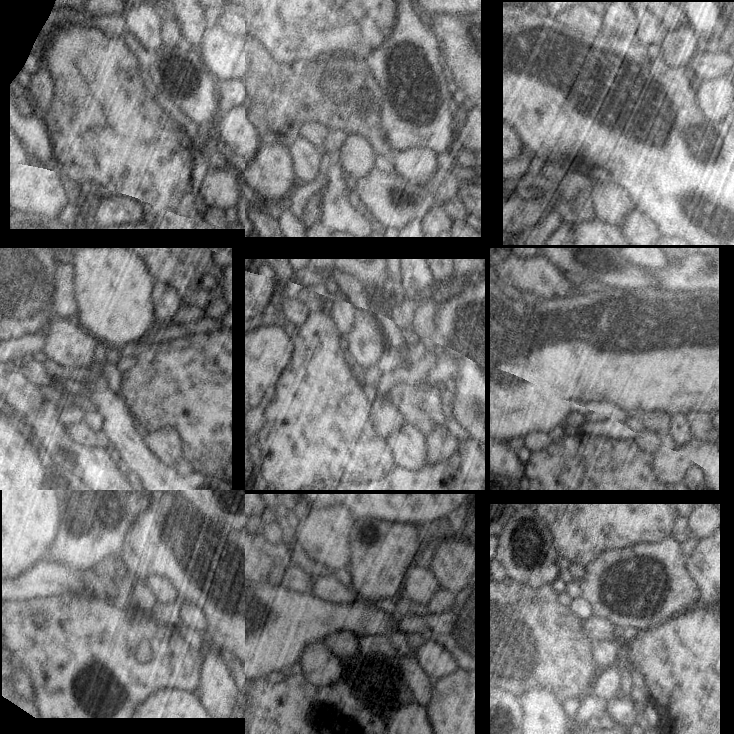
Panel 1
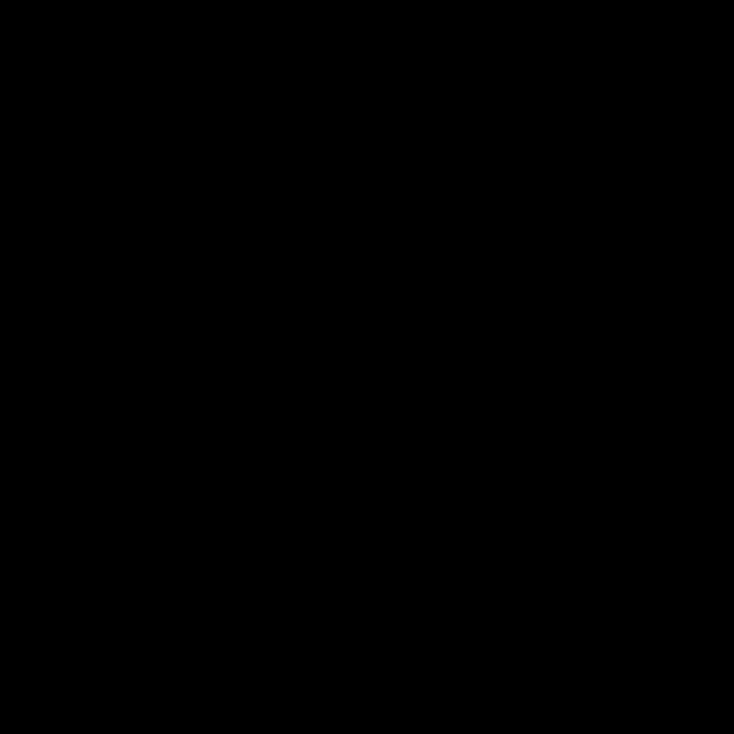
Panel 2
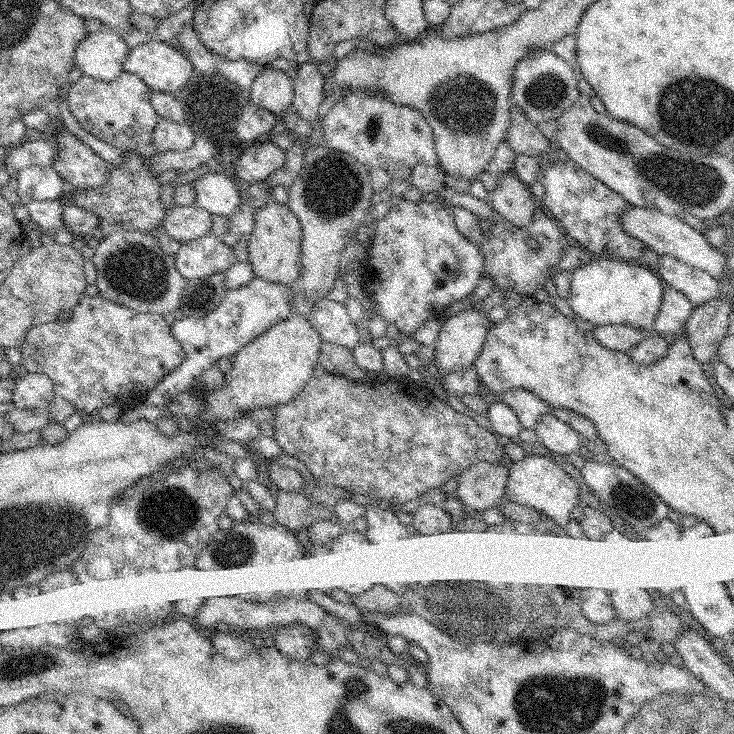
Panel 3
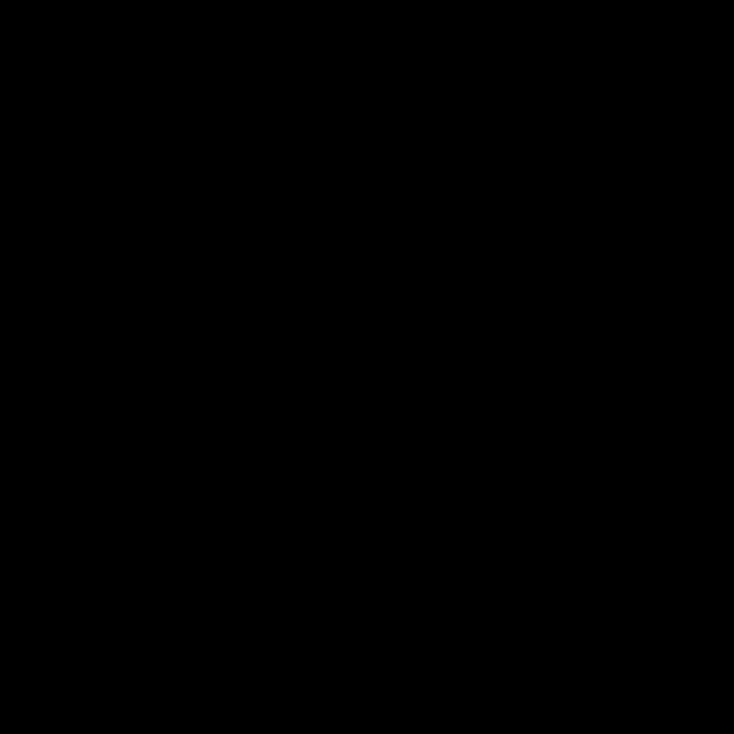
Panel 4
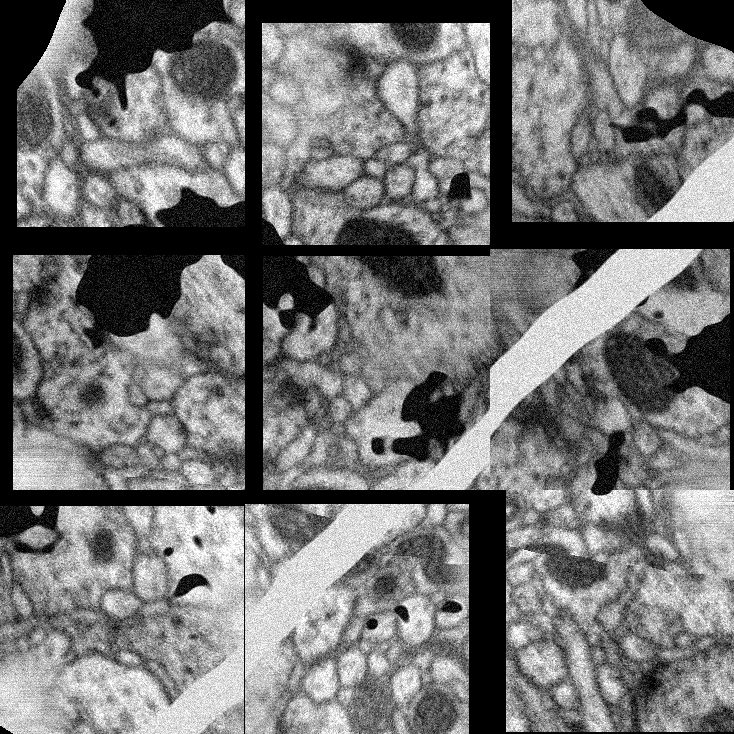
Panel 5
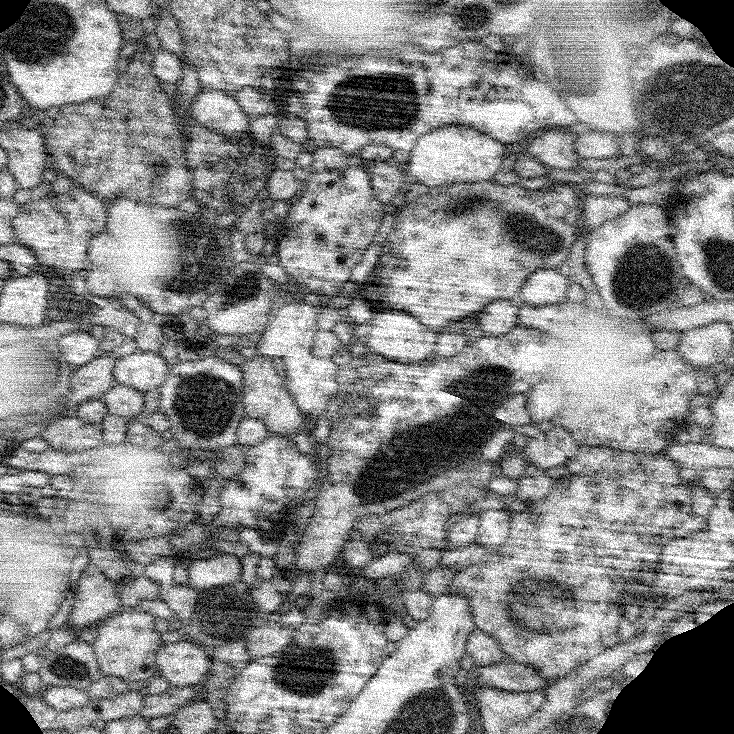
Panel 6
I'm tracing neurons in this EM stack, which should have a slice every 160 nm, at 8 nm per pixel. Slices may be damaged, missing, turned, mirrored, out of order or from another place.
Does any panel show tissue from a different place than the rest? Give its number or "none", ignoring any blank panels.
none

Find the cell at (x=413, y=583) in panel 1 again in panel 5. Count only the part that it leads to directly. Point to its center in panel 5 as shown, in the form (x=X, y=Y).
(x=415, y=616)

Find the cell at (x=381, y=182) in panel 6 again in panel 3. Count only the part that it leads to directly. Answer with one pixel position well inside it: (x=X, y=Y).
(x=514, y=201)

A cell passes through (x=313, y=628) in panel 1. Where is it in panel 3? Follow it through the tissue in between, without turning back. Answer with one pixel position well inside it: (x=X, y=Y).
(x=464, y=85)

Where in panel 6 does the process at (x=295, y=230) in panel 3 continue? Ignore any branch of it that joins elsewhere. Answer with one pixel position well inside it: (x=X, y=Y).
(x=265, y=395)

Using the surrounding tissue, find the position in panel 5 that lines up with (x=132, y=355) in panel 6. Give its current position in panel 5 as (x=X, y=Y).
(x=407, y=634)

